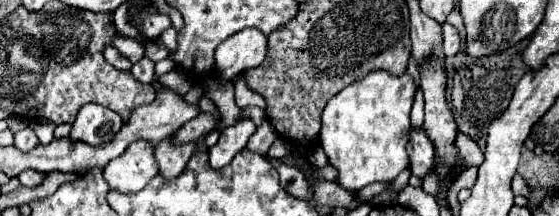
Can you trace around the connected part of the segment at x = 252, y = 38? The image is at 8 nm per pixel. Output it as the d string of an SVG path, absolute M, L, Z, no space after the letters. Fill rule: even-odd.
M255 28L241 30L215 50L217 74L225 80L233 80L237 74L257 68L267 56L267 36Z

